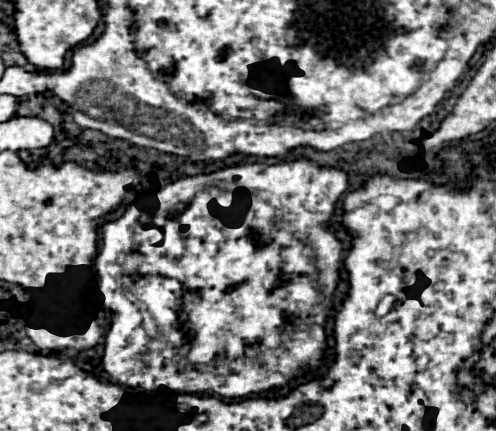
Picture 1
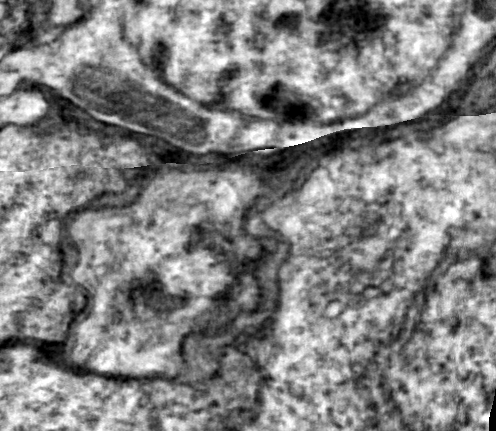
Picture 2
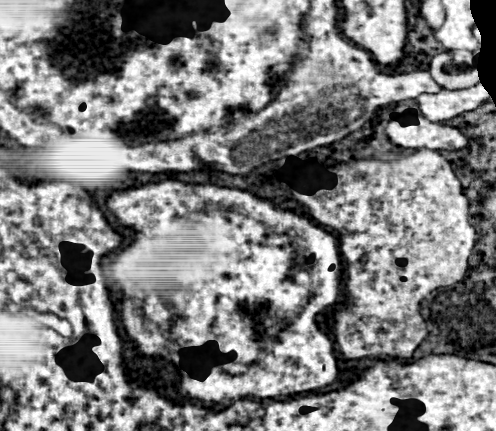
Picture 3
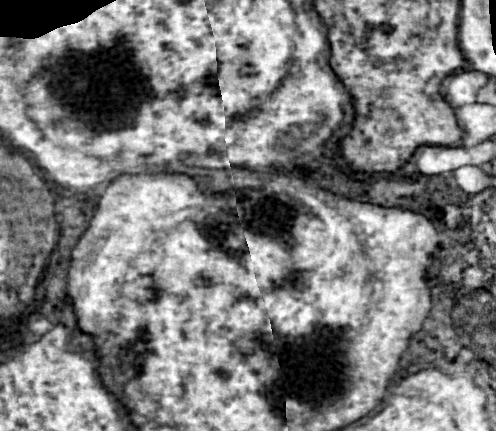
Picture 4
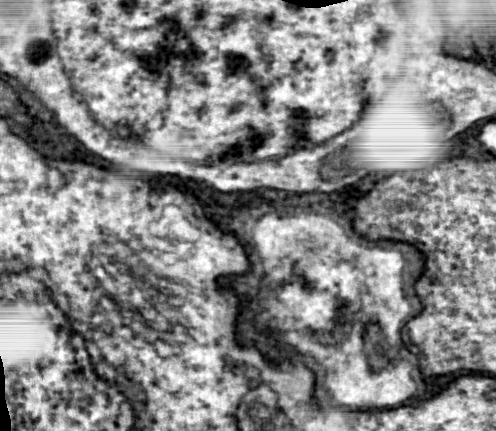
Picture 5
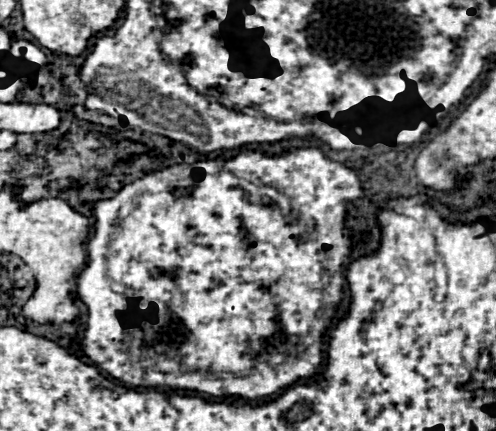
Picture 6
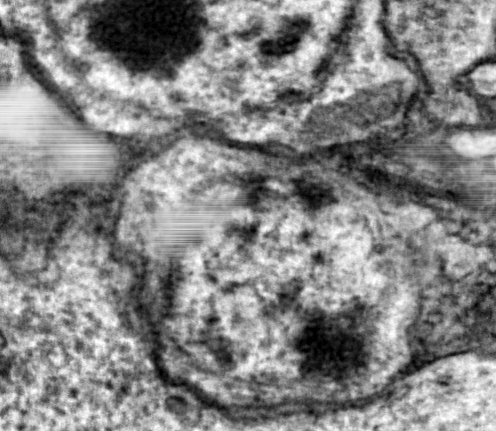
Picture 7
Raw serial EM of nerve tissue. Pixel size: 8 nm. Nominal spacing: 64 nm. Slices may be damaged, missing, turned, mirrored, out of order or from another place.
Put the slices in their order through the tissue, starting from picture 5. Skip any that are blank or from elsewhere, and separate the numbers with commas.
5, 2, 3, 1, 6, 7, 4

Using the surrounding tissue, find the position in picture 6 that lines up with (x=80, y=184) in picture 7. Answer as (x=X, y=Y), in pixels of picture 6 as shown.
(x=418, y=196)

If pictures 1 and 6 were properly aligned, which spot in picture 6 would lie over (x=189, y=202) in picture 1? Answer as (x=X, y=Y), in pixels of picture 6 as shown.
(x=191, y=194)

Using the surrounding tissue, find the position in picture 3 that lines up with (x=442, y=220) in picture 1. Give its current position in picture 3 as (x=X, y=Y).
(x=1, y=239)

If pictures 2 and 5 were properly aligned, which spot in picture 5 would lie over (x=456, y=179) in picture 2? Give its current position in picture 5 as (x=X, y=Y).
(x=35, y=221)

